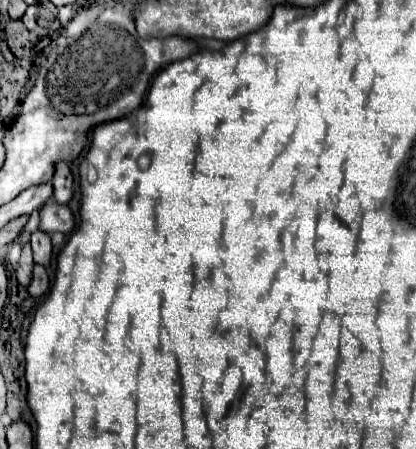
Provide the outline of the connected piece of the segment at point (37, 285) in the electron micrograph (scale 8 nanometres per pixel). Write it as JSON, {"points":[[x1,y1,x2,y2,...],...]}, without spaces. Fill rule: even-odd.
{"points":[[35,264,33,280,31,280,27,292,29,292,33,298,43,298,43,296,47,294,47,290,49,290,49,276,47,276,47,272,45,272,43,266]]}

